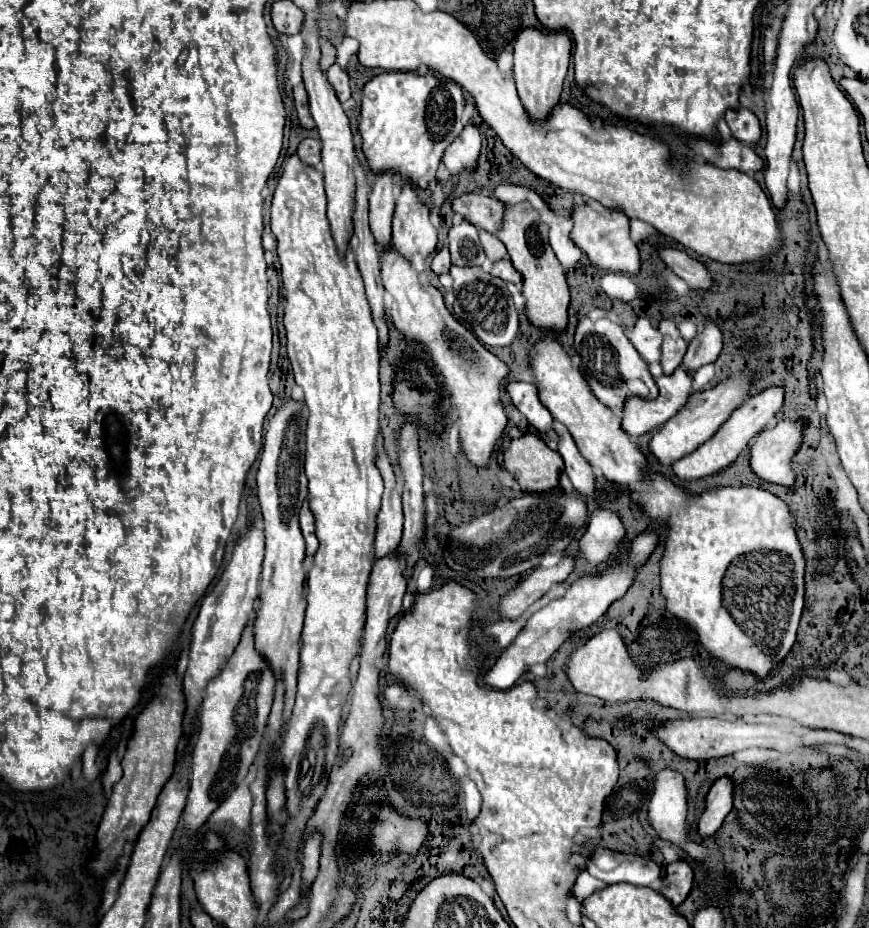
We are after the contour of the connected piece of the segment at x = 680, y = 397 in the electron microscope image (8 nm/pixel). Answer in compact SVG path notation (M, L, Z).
M676 369L672 375L658 377L656 385L660 391L656 399L628 399L628 403L624 403L622 429L632 439L648 433L650 429L658 429L674 417L688 401L692 379L684 369Z

